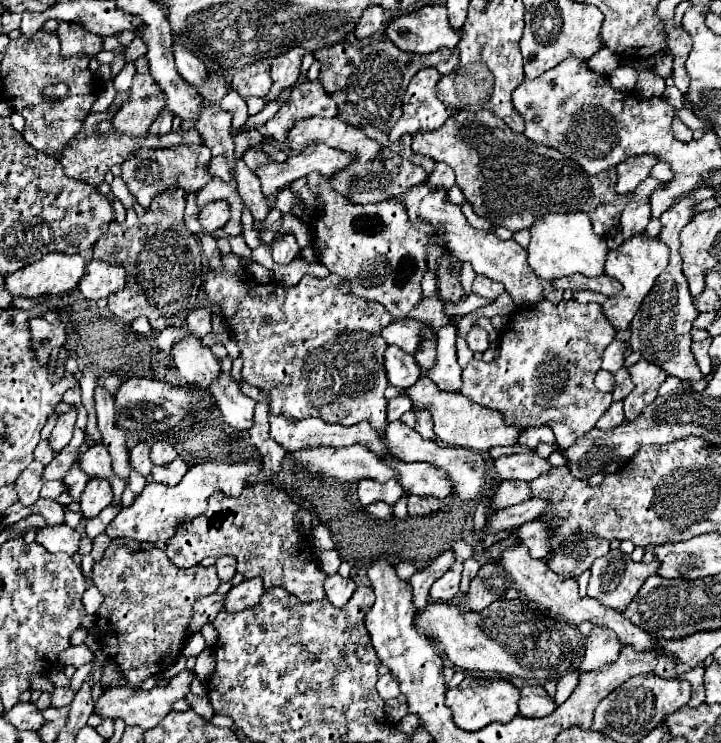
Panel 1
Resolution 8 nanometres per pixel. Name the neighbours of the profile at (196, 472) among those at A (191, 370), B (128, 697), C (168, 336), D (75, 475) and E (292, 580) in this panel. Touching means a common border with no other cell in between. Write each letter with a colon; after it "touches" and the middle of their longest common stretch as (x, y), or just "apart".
A: apart
B: apart
C: apart
D: apart
E: touches (206, 506)

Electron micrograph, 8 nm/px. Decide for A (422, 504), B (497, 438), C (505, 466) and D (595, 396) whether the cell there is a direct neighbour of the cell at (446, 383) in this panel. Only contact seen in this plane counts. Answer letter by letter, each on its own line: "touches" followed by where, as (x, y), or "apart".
A: apart
B: touches (438, 387)
C: apart
D: touches (462, 381)

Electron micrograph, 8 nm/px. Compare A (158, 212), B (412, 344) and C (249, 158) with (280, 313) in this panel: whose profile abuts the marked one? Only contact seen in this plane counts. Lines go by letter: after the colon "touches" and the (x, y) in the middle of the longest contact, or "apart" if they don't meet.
A: touches (203, 275)
B: touches (381, 335)
C: apart

